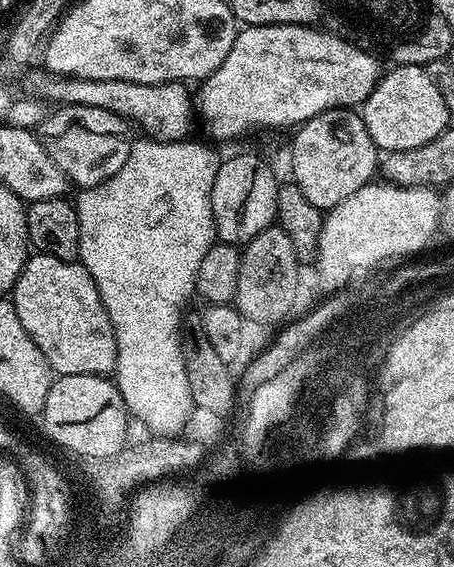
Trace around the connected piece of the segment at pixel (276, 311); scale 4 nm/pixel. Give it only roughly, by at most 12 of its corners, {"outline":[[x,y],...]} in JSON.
{"outline":[[264,228],[240,249],[235,307],[279,320],[296,288],[291,238]]}

